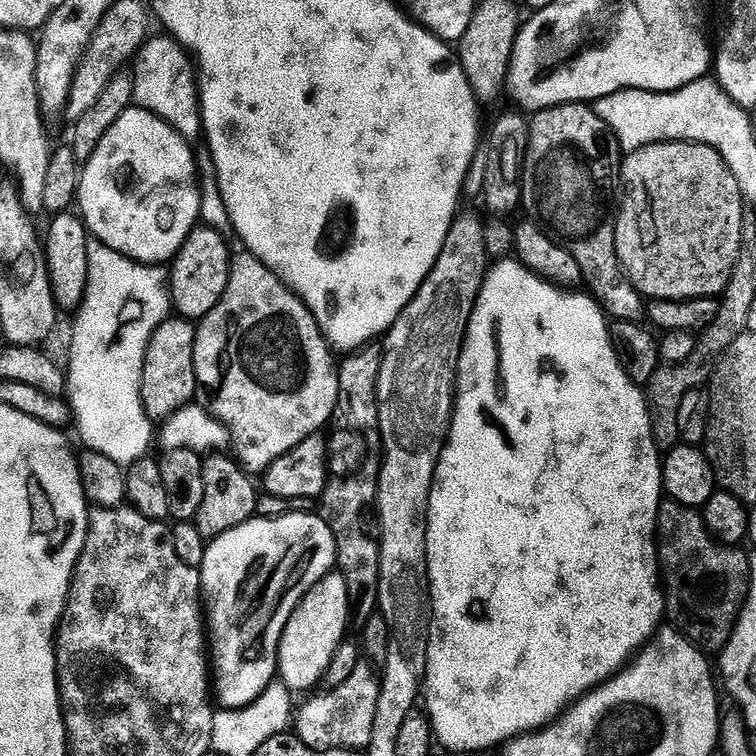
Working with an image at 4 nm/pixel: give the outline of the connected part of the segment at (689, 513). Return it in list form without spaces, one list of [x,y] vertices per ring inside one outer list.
[[[669,499],[661,503],[660,512],[656,516],[656,542],[664,606],[667,619],[672,619],[671,627],[686,637],[691,644],[695,644],[701,652],[719,653],[726,648],[748,596],[748,582],[751,578],[749,553],[744,553],[743,547],[721,544],[709,538],[702,531],[702,516],[699,511]]]

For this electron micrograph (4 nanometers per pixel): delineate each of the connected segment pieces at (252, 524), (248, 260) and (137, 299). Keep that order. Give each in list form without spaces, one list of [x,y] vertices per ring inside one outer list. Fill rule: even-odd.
[[[318,514],[277,516],[275,520],[253,518],[209,543],[200,569],[206,624],[210,629],[210,668],[214,673],[214,696],[225,709],[253,704],[278,676],[278,650],[290,614],[316,583],[334,568],[334,545],[330,526]]]
[[[240,250],[237,256],[235,253],[234,260],[235,262],[228,265],[228,285],[222,298],[216,303],[214,310],[210,310],[210,314],[206,314],[203,320],[196,324],[194,348],[204,348],[204,356],[194,356],[194,374],[204,372],[204,368],[208,368],[208,376],[212,376],[212,380],[208,380],[208,376],[200,376],[196,380],[204,380],[204,384],[208,384],[208,388],[212,388],[212,392],[216,392],[215,418],[227,429],[228,436],[235,441],[235,444],[237,440],[234,456],[240,467],[249,474],[263,474],[275,460],[282,458],[282,454],[294,450],[294,446],[298,446],[306,438],[317,435],[321,431],[320,427],[324,423],[327,425],[335,417],[340,374],[337,361],[335,359],[332,361],[333,349],[326,343],[320,327],[316,324],[316,319],[308,313],[308,309],[297,299],[292,289],[271,268],[263,267],[251,252]]]
[[[95,238],[88,242],[88,285],[84,303],[75,313],[72,345],[68,348],[66,388],[140,388],[144,355],[154,330],[170,316],[170,284],[163,267],[142,264],[105,246]]]

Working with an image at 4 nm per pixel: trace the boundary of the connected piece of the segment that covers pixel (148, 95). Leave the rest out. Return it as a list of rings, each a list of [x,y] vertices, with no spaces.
[[[153,35],[135,57],[134,100],[144,111],[153,112],[179,132],[185,140],[192,142],[195,141],[195,136],[199,137],[202,132],[202,113],[198,103],[198,72],[194,67],[193,57],[184,45],[171,35],[163,35]]]

